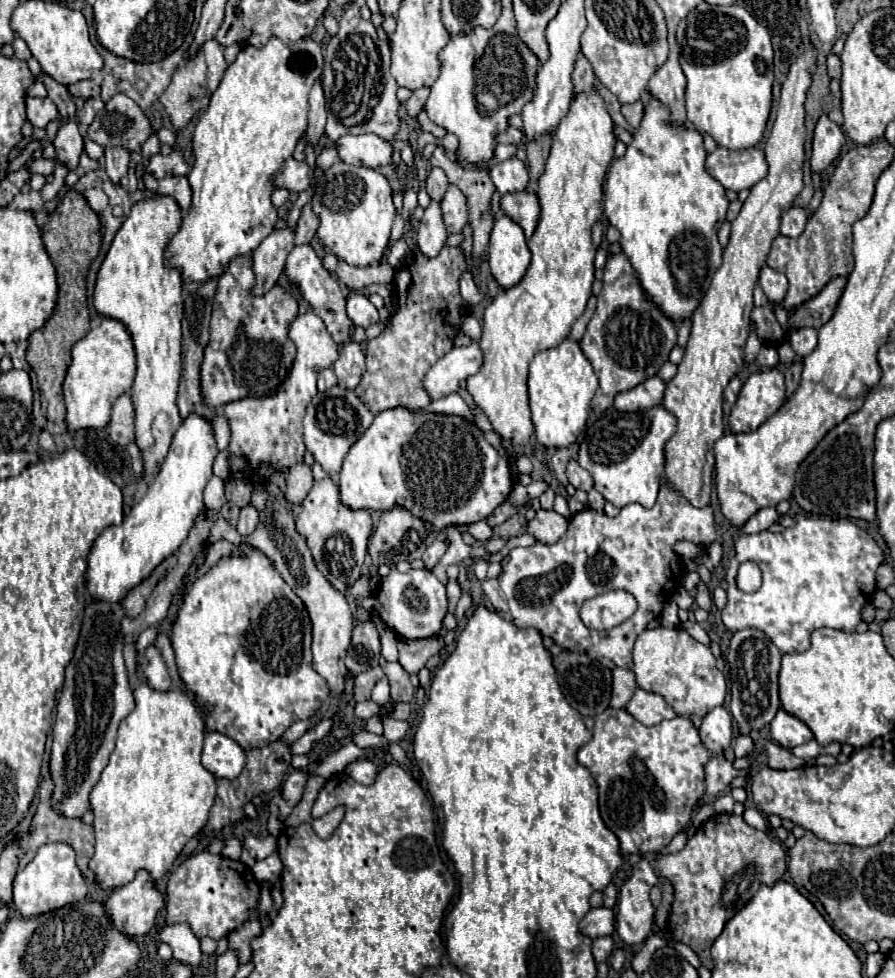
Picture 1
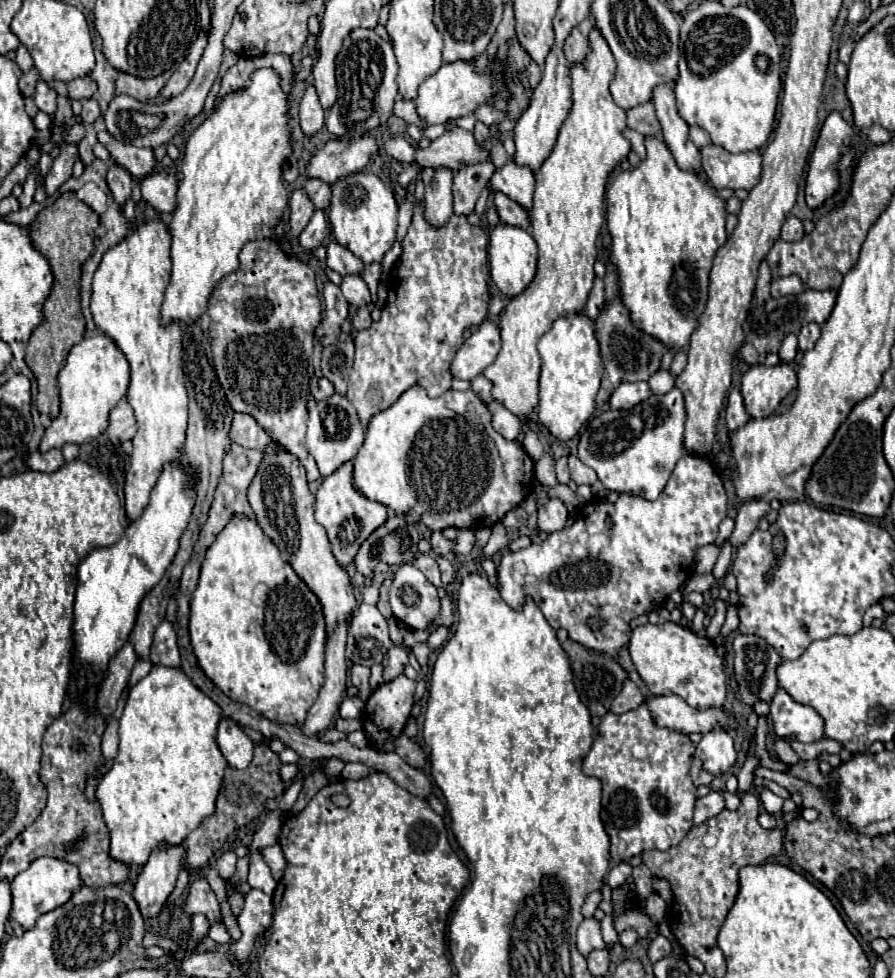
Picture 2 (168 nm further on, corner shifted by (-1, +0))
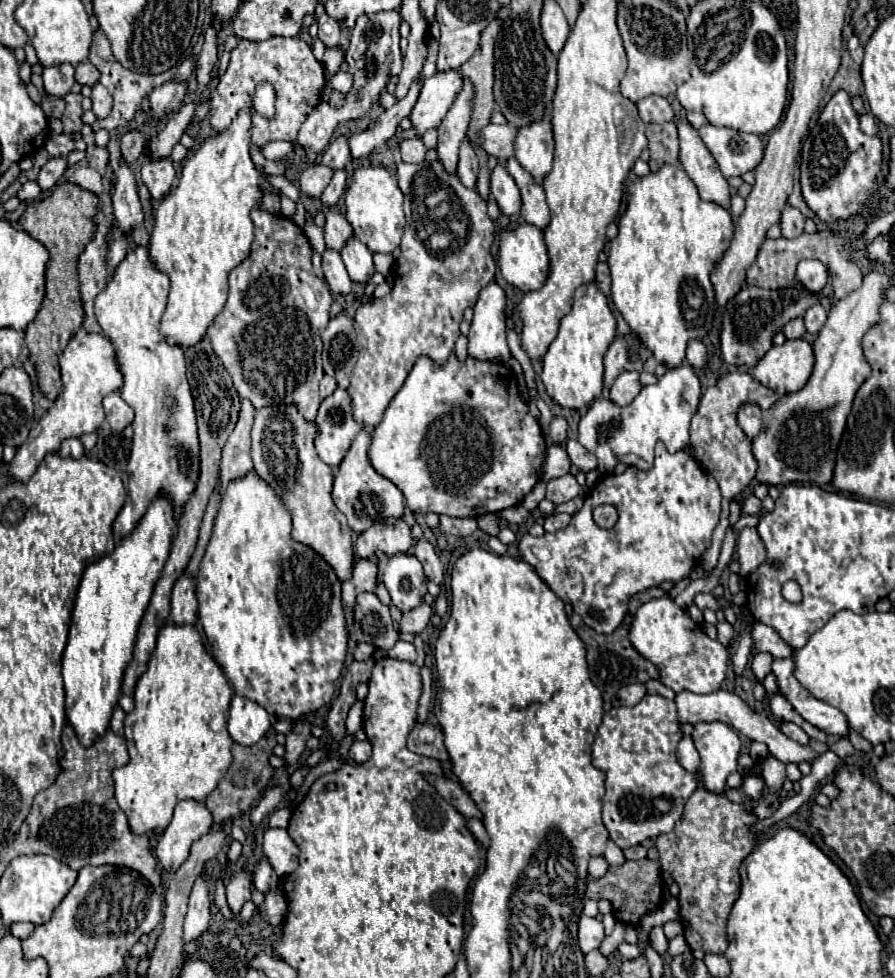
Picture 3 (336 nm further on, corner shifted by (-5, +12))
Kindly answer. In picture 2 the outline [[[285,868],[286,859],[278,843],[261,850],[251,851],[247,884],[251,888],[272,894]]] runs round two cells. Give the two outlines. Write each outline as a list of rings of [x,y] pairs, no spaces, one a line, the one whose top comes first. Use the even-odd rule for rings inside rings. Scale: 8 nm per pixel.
[[[278,843],[274,844],[274,846],[267,846],[261,849],[261,851],[266,864],[268,864],[271,870],[272,878],[274,878],[274,881],[277,883],[282,878],[286,868],[284,853]]]
[[[261,850],[250,852],[247,884],[249,884],[251,888],[260,889],[269,894],[272,894],[277,886],[274,878],[272,878],[271,870],[263,858]]]

